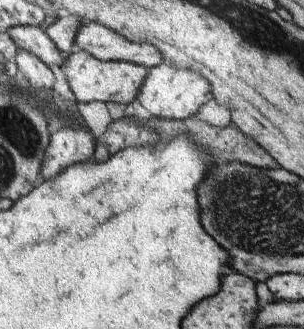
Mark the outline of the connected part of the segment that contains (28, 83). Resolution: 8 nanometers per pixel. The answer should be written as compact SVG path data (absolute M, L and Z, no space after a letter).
M18 48L16 56L18 69L25 74L23 87L37 90L51 90L55 84L55 76L46 64L43 64L35 55Z

